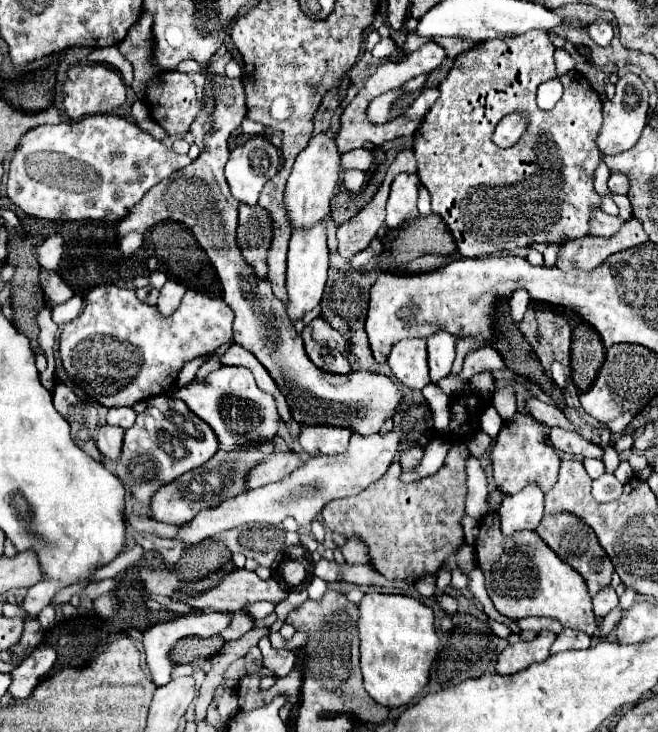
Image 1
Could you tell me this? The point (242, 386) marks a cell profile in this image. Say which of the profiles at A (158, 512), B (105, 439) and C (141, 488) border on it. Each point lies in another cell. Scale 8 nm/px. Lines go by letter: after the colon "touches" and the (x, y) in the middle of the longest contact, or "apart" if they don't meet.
A: touches (245, 448)
B: apart
C: touches (197, 417)

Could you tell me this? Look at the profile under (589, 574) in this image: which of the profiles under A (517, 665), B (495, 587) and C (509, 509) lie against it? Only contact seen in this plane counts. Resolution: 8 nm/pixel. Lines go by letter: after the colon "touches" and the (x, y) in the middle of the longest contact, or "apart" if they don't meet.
A: apart
B: touches (564, 562)
C: touches (540, 521)

